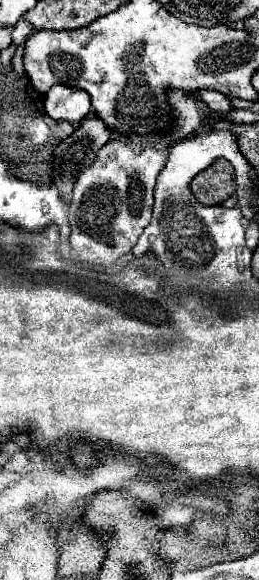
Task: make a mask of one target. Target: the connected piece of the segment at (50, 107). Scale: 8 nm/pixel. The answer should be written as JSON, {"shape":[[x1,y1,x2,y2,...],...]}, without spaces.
{"shape":[[52,86,44,100,44,110,54,120,80,122,90,112,90,96,84,90,68,86]]}

